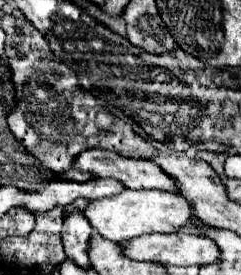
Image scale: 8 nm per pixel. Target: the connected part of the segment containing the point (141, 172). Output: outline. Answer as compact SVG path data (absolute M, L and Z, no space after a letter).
M87 149L73 161L73 169L91 173L93 177L113 177L131 189L169 189L177 191L177 185L151 161L123 157L107 149Z

